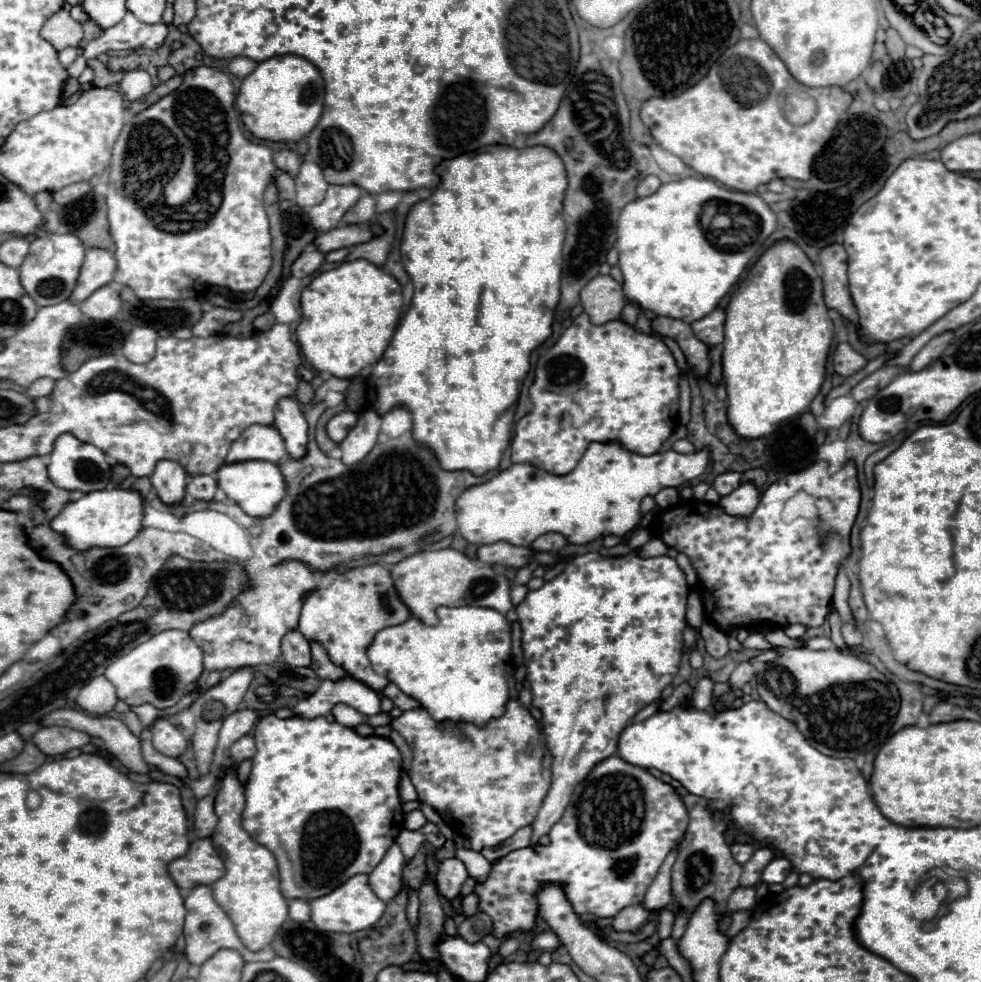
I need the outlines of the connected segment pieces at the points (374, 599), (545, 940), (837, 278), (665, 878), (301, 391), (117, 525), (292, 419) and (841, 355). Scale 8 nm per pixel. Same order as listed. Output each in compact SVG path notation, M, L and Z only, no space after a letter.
M372 564L346 570L344 574L338 574L328 588L314 590L302 606L298 632L308 642L320 642L328 650L332 662L344 668L350 676L354 676L356 680L364 678L360 682L368 684L374 690L382 690L388 680L372 670L366 656L366 646L372 642L376 632L388 626L402 624L408 618L410 612L398 598L390 572L380 564Z
M542 932L534 936L534 948L539 951L551 952L558 948L558 936L554 932Z
M834 242L820 250L820 268L822 268L822 282L824 282L824 300L828 308L840 312L846 320L856 320L856 310L850 300L848 292L848 278L846 278L846 250L842 244Z
M678 844L672 848L672 854L668 854L668 858L664 860L664 864L660 866L654 882L650 884L646 898L644 898L644 906L648 910L660 910L666 908L668 904L672 904L672 886L670 886L670 872L672 872L672 862L676 860L676 850Z
M300 382L294 398L296 398L298 402L302 402L302 404L308 404L308 402L312 402L312 398L314 398L314 390L312 390L312 386L310 386L308 382Z
M96 490L84 494L80 500L70 502L52 522L50 526L60 532L66 542L76 550L88 550L92 546L114 548L130 542L142 530L144 520L144 498L138 490Z
M282 398L276 404L274 412L274 426L280 430L288 454L294 458L304 456L308 444L308 424L304 420L300 404L294 398Z
M840 342L836 346L832 360L834 360L836 374L840 374L844 378L852 376L854 372L858 372L866 364L866 358L860 352L856 352L848 342Z

